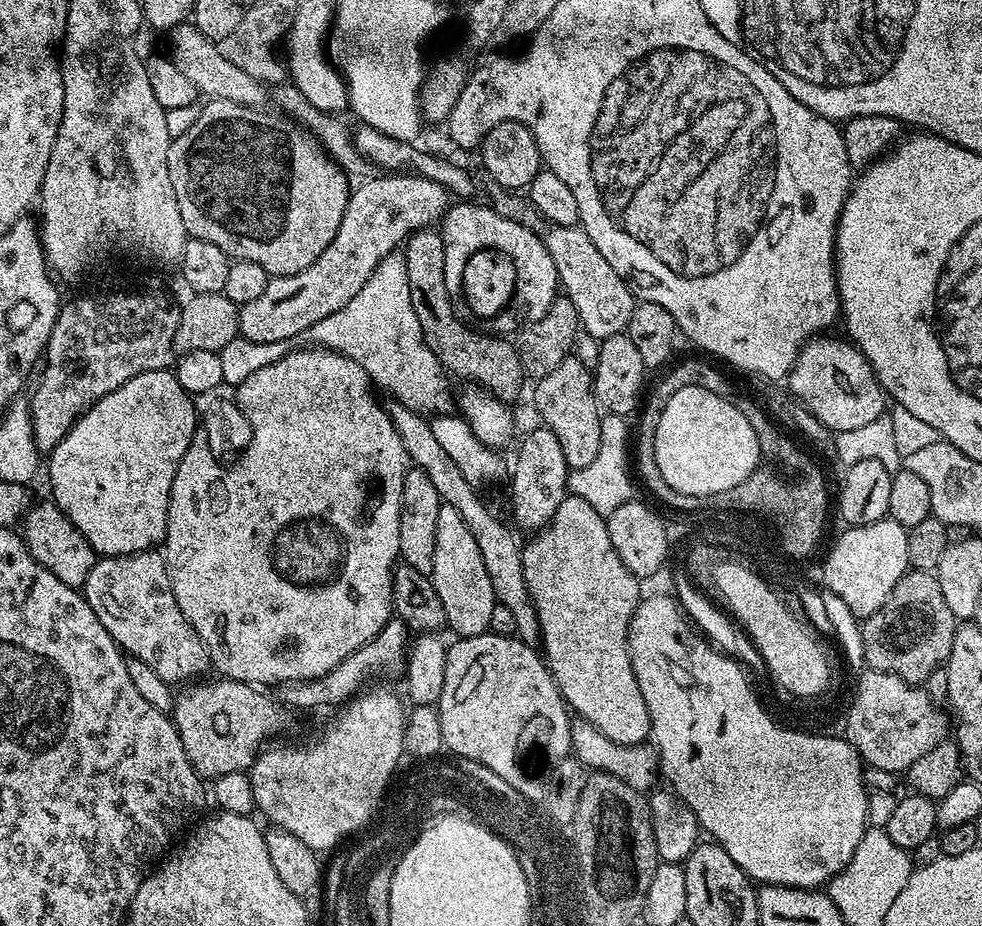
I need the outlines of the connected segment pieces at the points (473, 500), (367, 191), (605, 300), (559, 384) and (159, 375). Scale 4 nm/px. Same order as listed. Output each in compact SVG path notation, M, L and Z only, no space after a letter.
M395 400L387 403L388 416L395 424L398 434L402 438L403 448L406 449L409 461L417 468L429 475L441 501L448 503L462 514L466 526L474 535L478 550L482 553L482 562L485 563L486 574L490 577L490 584L494 588L496 601L509 607L514 617L516 638L523 644L537 647L542 640L537 610L529 597L529 588L526 586L525 570L522 566L523 552L520 542L517 542L515 531L505 524L484 504L478 496L477 487L466 480L462 471L458 469L447 451L437 441L430 420L419 412L414 412Z
M415 174L378 175L382 176L376 176L351 189L338 234L334 234L334 242L322 250L317 260L306 266L306 270L298 270L298 274L271 277L260 297L254 298L254 302L239 305L241 336L250 342L280 342L291 341L292 336L299 332L300 335L307 333L308 328L322 322L322 318L330 318L334 310L342 310L342 306L346 306L346 302L350 302L350 298L354 298L362 286L366 286L370 274L380 265L382 258L393 255L413 232L431 225L428 224L431 220L439 221L450 207L449 192L430 178Z
M551 225L548 230L542 239L555 264L557 281L565 297L578 310L583 331L599 341L625 331L638 303L628 282L599 253L598 246L590 240L583 227Z
M574 354L567 356L546 378L535 381L536 412L541 416L543 427L554 430L558 442L562 445L562 454L566 454L569 469L588 465L598 455L598 446L602 446L602 409L596 403L596 392L592 389L594 372Z
M171 371L143 372L130 378L130 382L126 382L118 390L114 390L103 396L102 399L95 401L88 411L77 420L76 425L64 435L62 442L58 442L58 446L52 449L46 460L46 476L48 472L48 480L52 483L51 499L62 510L62 514L66 514L66 518L70 518L70 522L83 534L86 542L90 542L97 557L133 556L163 545L164 535L168 533L168 503L170 502L174 474L178 470L181 458L192 445L197 425L198 415L193 397L189 396L186 390L182 390L182 386L178 386L175 375Z

